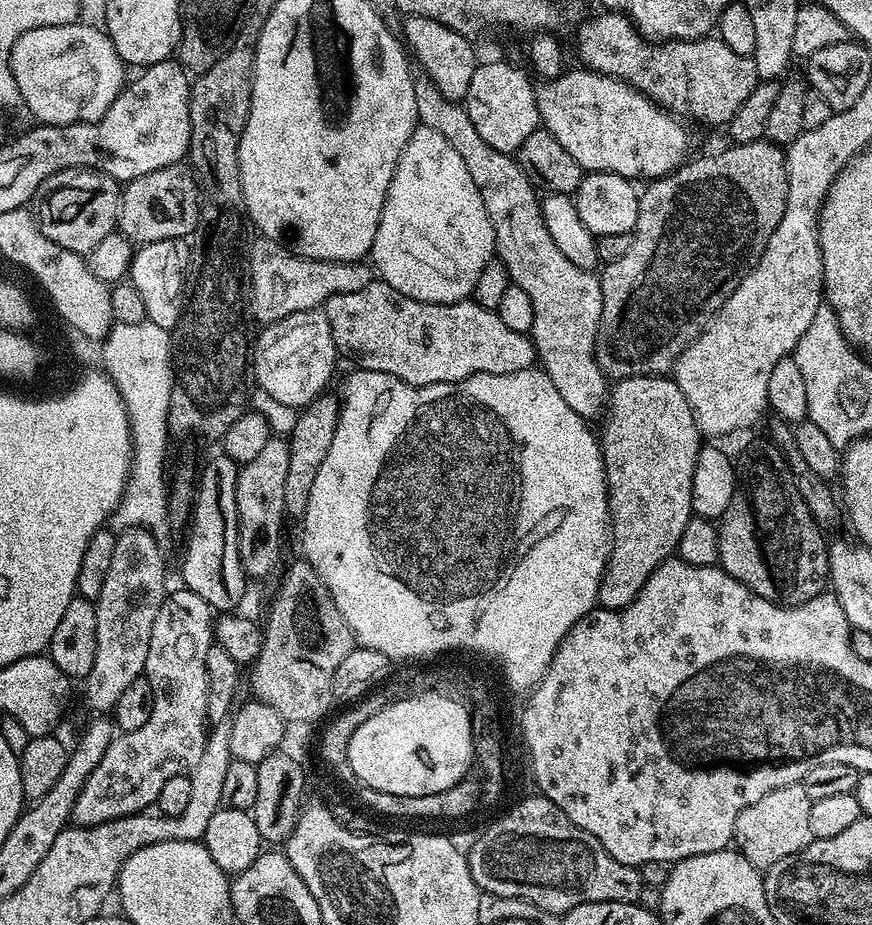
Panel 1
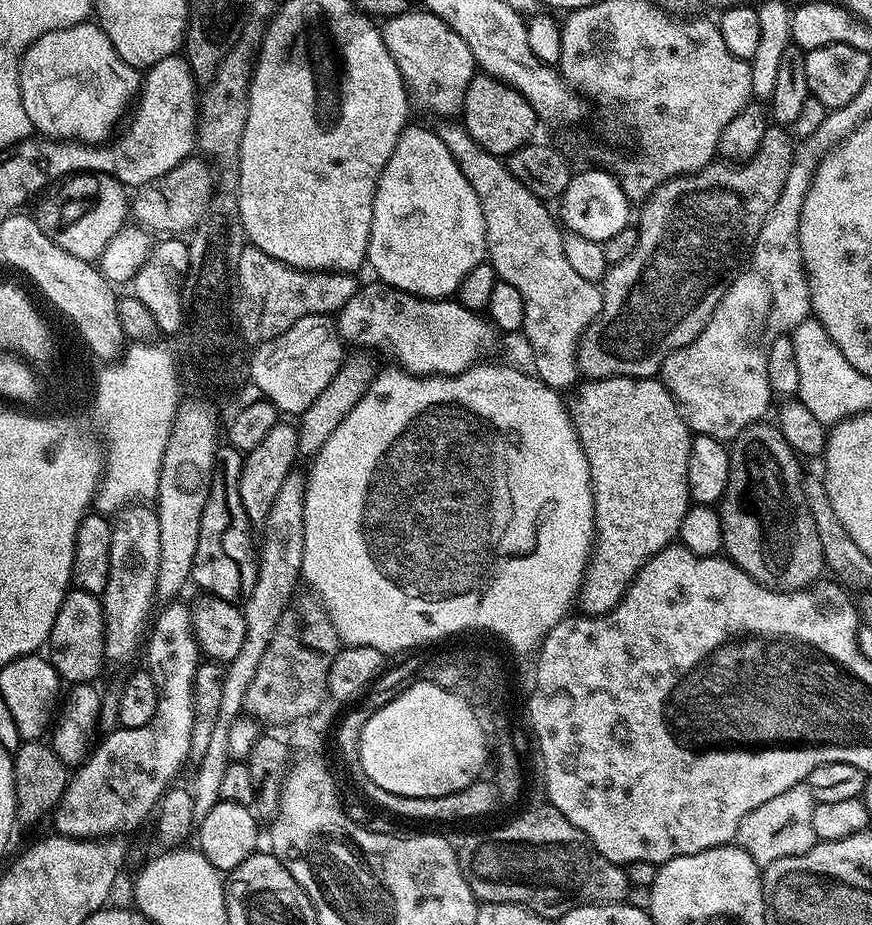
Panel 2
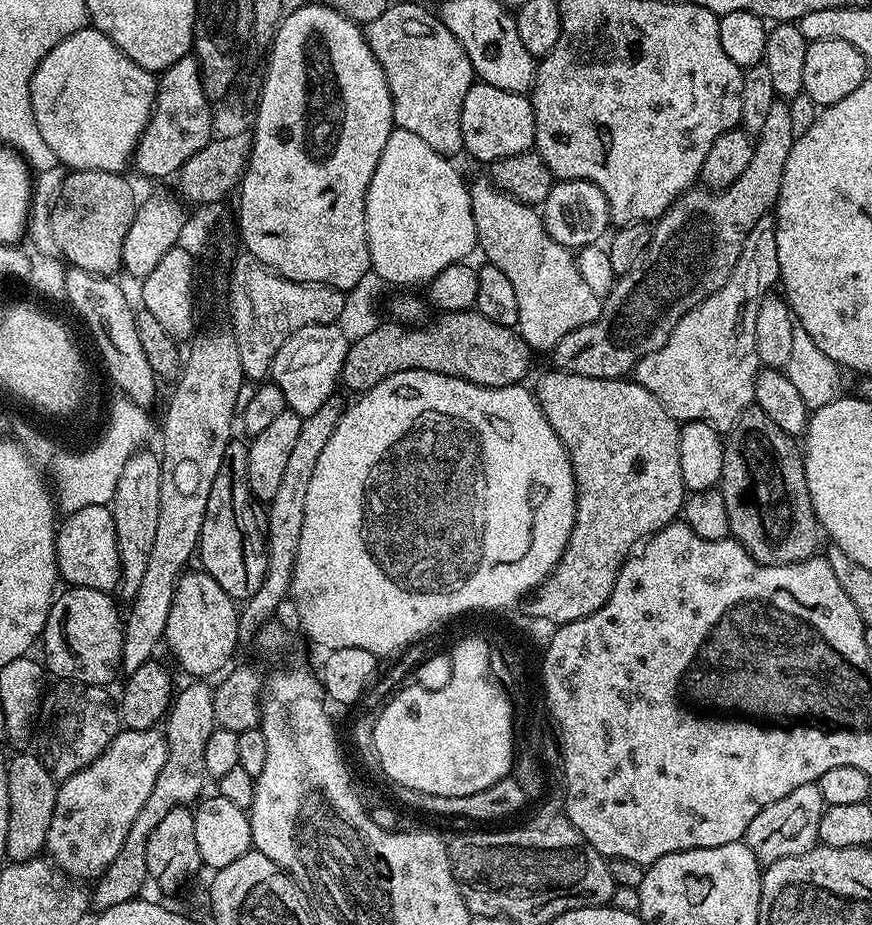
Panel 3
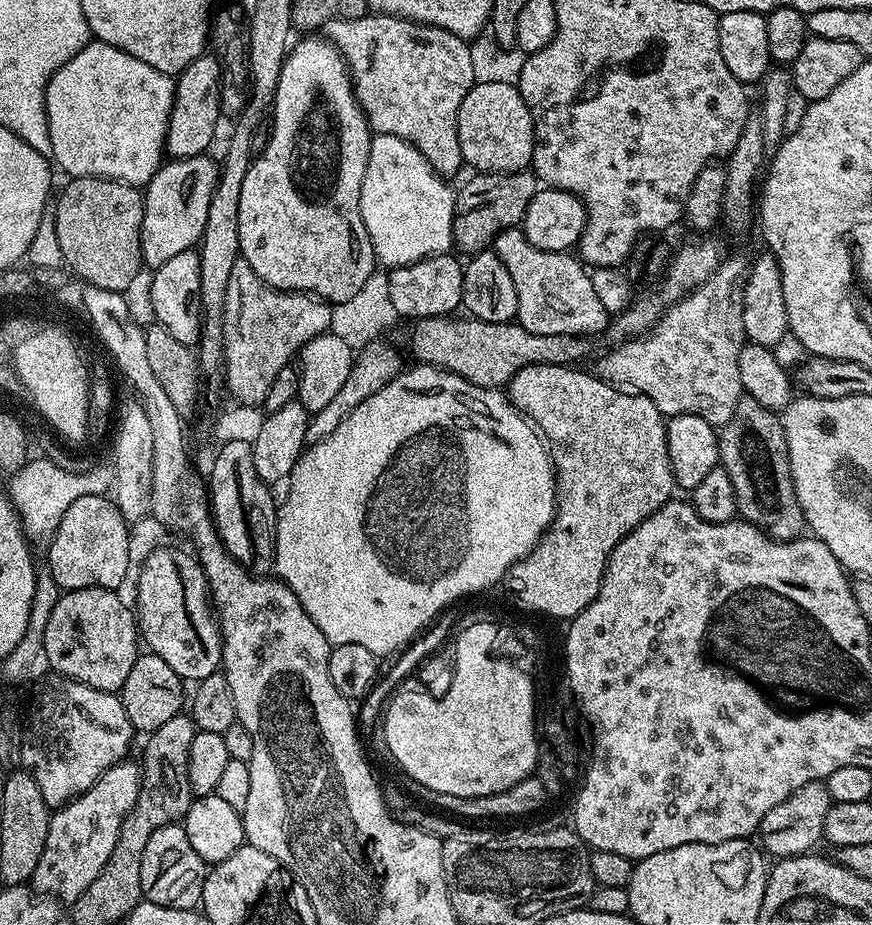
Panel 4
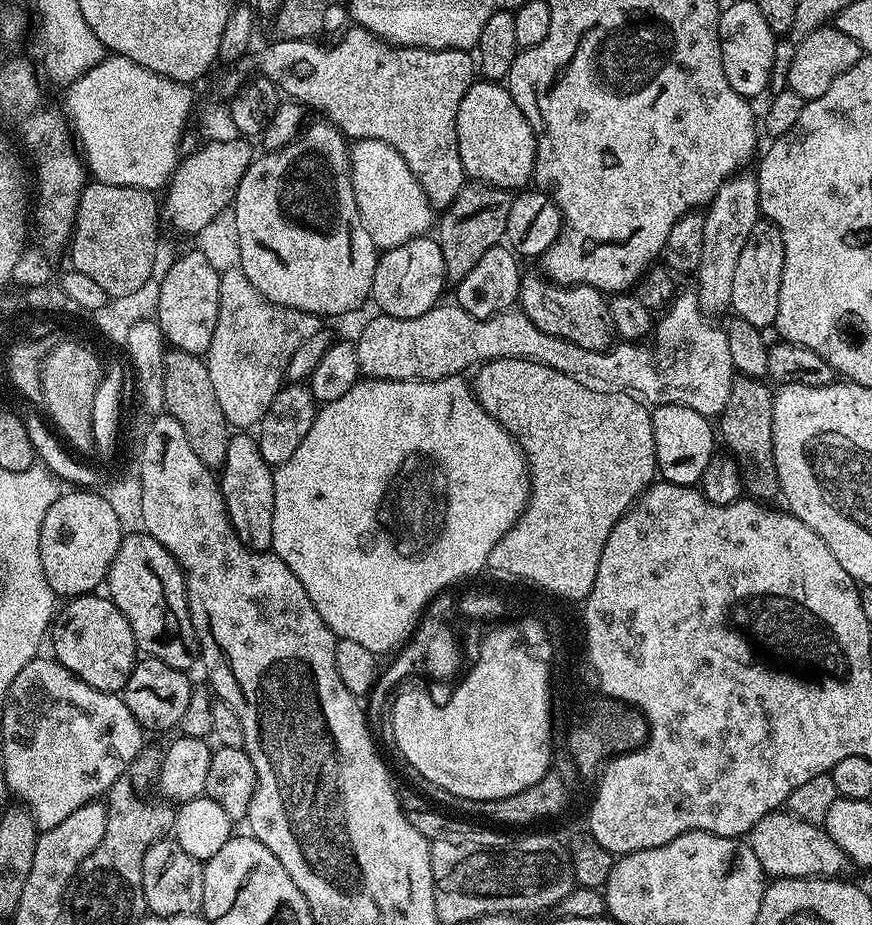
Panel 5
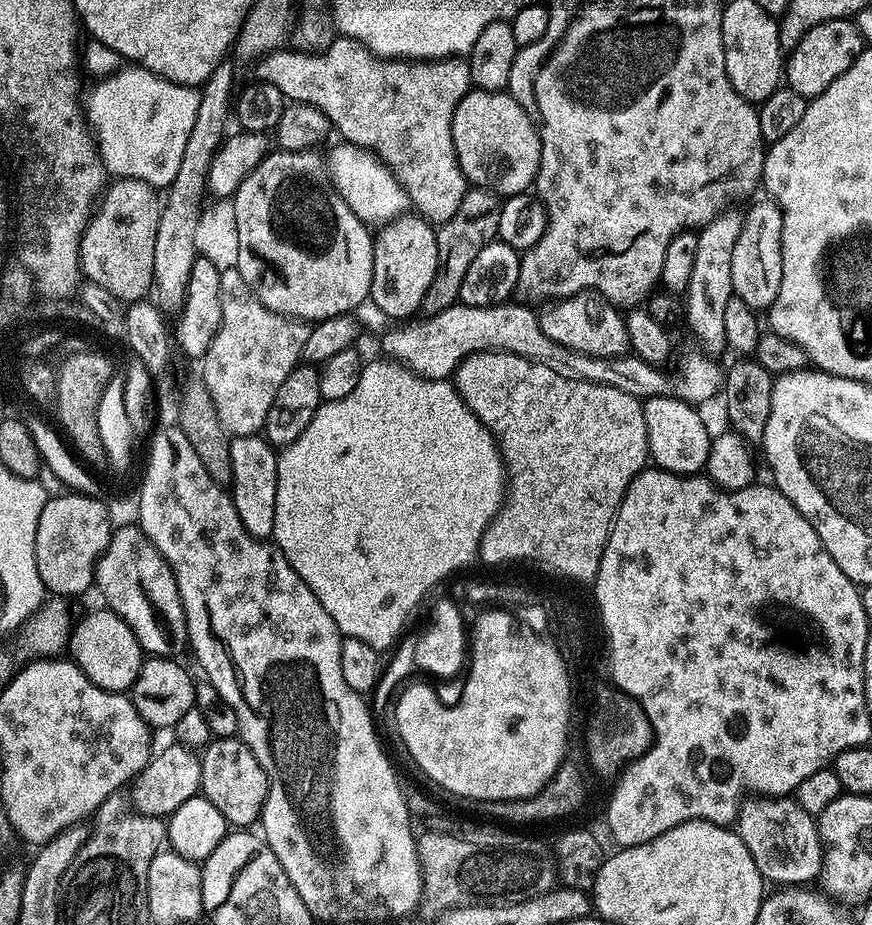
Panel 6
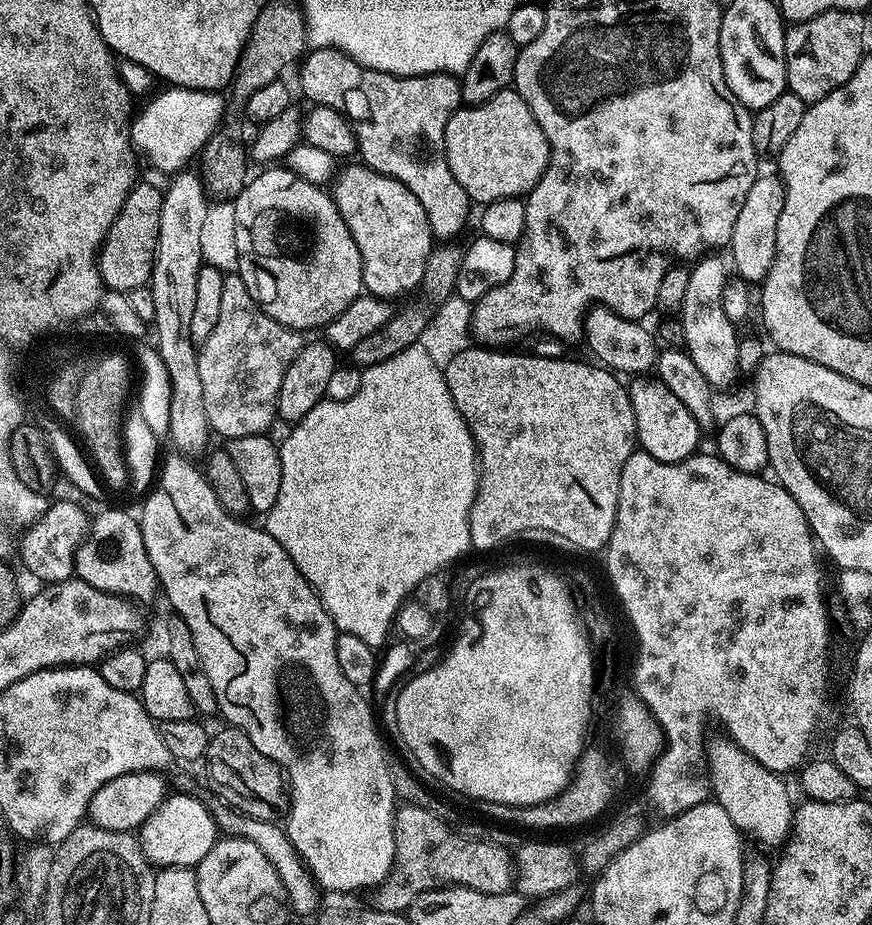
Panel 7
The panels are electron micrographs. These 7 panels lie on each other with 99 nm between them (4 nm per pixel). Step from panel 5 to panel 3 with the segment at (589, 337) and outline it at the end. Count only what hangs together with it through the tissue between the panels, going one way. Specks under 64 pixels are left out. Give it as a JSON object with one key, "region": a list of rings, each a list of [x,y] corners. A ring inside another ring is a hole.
{"region":[[[491,179],[471,181],[472,213],[479,251],[484,251],[484,260],[498,266],[502,274],[506,274],[508,281],[514,286],[514,295],[518,297],[518,329],[521,338],[528,347],[537,353],[551,353],[552,349],[566,334],[594,322],[600,317],[602,298],[586,286],[582,274],[578,274],[578,266],[573,249],[562,246],[550,238],[544,229],[543,215],[533,205],[523,204],[516,197],[501,192],[495,187]]]}

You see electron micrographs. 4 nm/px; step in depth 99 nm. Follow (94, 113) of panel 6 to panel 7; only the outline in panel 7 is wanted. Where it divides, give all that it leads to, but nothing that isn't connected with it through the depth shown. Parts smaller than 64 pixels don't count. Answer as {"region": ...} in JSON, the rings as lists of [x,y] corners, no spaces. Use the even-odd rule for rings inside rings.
{"region":[[[175,86],[165,87],[165,92],[160,92],[136,117],[130,120],[130,139],[133,149],[141,157],[144,156],[160,172],[170,172],[176,174],[183,169],[187,169],[194,160],[194,157],[204,149],[204,144],[212,137],[217,128],[225,119],[224,104],[226,100],[219,91],[203,92],[197,88],[178,88]]]}

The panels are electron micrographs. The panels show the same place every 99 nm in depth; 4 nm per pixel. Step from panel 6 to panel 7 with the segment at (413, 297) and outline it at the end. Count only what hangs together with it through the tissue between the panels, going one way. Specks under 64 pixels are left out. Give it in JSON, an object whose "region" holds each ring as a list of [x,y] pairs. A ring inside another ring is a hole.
{"region":[[[352,163],[356,164],[339,173],[330,195],[358,242],[367,295],[379,296],[386,301],[391,301],[392,296],[407,297],[419,289],[426,270],[426,258],[430,258],[434,247],[426,210],[422,210],[422,202],[418,202],[400,180],[375,172],[363,163]]]}

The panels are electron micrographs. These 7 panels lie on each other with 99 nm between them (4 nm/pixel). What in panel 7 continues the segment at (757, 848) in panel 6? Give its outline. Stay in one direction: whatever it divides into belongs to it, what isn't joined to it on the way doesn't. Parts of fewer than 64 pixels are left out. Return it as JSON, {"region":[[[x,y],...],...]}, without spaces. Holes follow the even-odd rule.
{"region":[[[724,742],[717,752],[713,751],[709,755],[708,771],[712,778],[711,795],[715,803],[720,804],[726,814],[730,814],[730,822],[734,822],[741,834],[768,848],[789,843],[794,829],[794,803],[784,785],[783,775],[770,771],[762,766],[762,762],[730,742]]]}

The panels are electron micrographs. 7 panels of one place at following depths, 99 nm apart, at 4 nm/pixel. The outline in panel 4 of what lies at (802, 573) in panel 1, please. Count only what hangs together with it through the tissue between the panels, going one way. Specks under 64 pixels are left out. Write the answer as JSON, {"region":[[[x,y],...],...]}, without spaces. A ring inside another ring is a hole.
{"region":[[[741,395],[730,422],[719,429],[719,467],[730,474],[734,486],[736,511],[739,519],[753,524],[772,540],[795,540],[806,532],[804,511],[798,506],[798,494],[794,490],[794,478],[790,474],[788,443],[784,433],[784,421],[762,402]]]}

